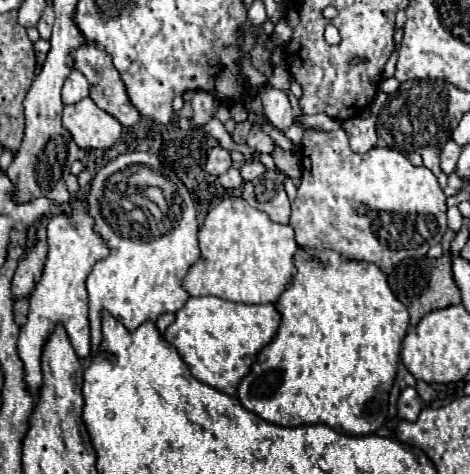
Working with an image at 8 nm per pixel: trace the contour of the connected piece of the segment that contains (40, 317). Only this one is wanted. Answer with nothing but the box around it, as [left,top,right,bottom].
[17,201,109,395]

